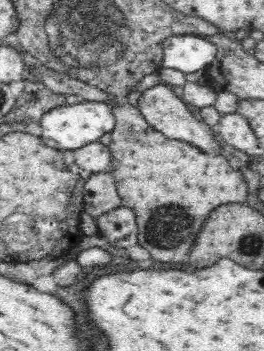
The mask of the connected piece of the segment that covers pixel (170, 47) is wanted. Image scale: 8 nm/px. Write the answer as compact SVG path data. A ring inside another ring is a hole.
M174 35L163 42L163 67L192 73L206 69L214 61L217 47L194 35Z

